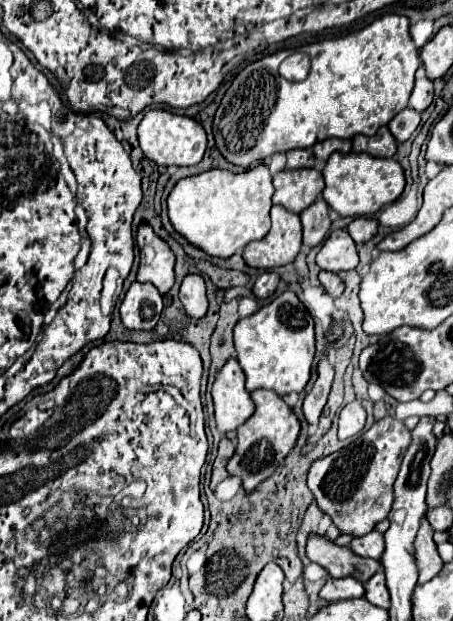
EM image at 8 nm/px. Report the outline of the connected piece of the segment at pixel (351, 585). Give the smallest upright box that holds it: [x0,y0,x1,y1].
[321,578,365,602]

